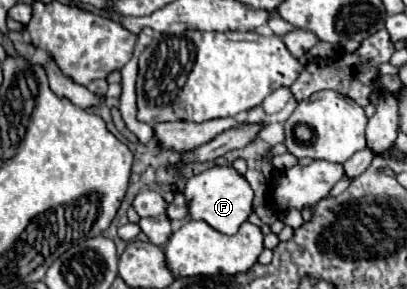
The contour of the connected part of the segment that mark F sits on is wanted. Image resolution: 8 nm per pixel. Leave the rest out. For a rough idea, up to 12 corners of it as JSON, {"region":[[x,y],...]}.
{"region":[[231,166],[187,180],[189,218],[233,236],[253,190]]}

